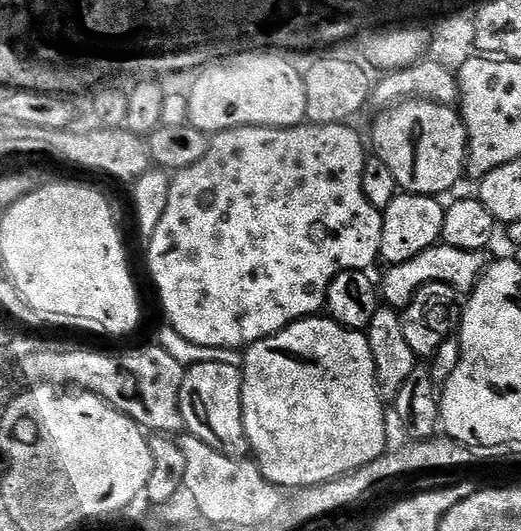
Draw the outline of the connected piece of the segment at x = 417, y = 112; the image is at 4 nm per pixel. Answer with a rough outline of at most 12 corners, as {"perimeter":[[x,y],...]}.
{"perimeter":[[401,101],[372,131],[400,191],[444,197],[465,178],[455,106]]}

